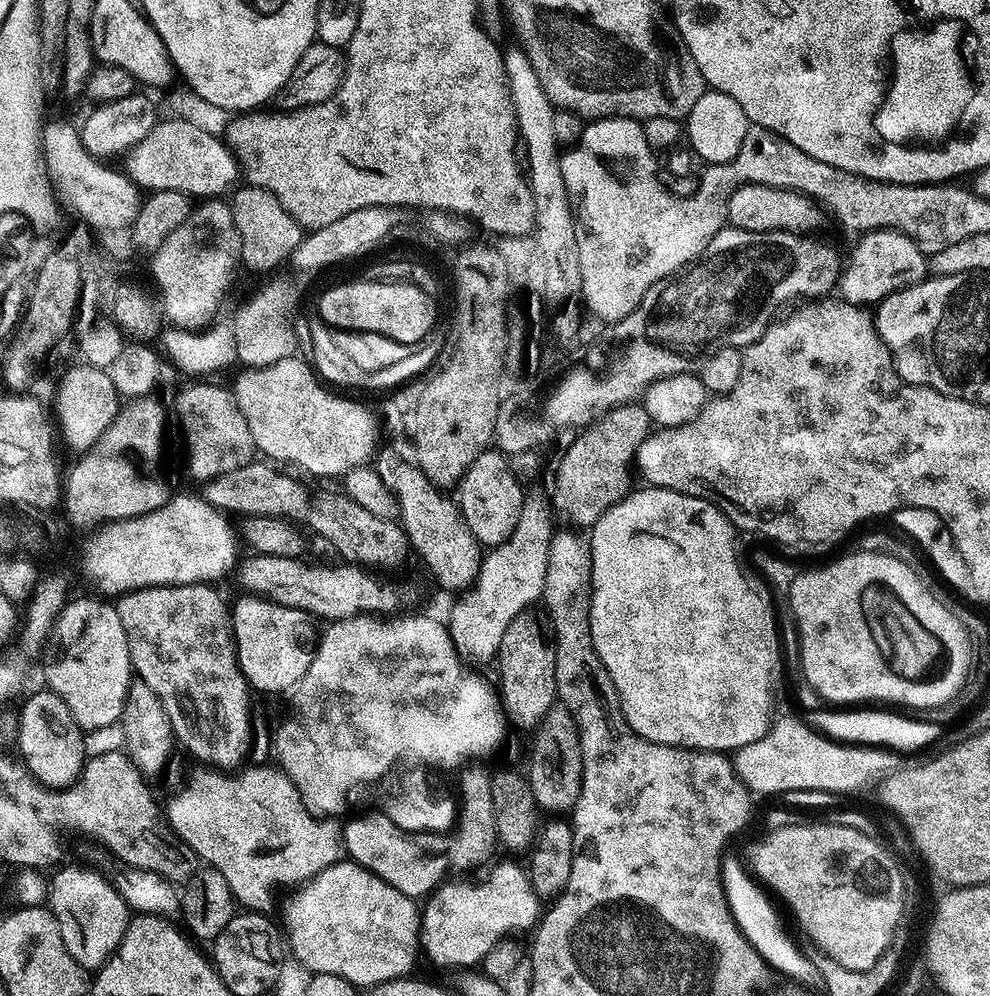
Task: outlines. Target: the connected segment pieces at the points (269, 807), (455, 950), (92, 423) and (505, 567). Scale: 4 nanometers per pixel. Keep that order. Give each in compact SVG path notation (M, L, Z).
M245 767L243 770L233 771L231 774L225 774L220 770L200 770L204 772L194 773L193 776L189 778L188 785L169 802L168 808L166 804L166 819L168 825L175 830L177 836L196 851L197 857L199 857L205 865L215 868L217 872L222 874L222 878L226 878L226 882L230 886L233 897L235 897L245 909L264 914L269 911L267 908L272 904L272 891L274 891L279 884L292 884L291 886L303 885L322 870L326 870L331 864L339 864L341 860L345 859L344 829L339 819L321 818L317 813L311 812L311 810L304 805L304 800L298 794L294 782L279 767L247 768L248 767Z
M500 864L496 869L493 870L492 874L489 876L488 880L484 880L480 885L475 888L472 884L448 884L449 882L441 883L440 887L436 889L435 892L431 893L427 897L426 903L428 905L423 905L422 915L420 918L420 944L422 947L422 952L425 957L429 956L436 964L446 964L450 968L464 968L467 969L469 966L479 965L485 958L486 954L490 954L490 950L494 950L494 946L500 940L507 940L513 934L520 934L523 928L531 929L533 925L539 921L542 915L542 901L536 892L532 889L532 882L528 879L528 873L523 867L520 868L516 864Z
M80 362L77 368L70 369L58 380L58 387L54 392L55 400L55 419L58 421L59 435L60 432L64 435L65 442L76 454L83 454L98 443L122 407L122 397L116 392L109 373L103 367L96 367L87 362Z
M536 490L524 493L522 514L518 514L514 534L481 559L475 585L461 595L464 597L452 608L452 621L446 624L456 652L462 660L476 666L497 659L506 626L510 626L518 614L529 611L535 605L532 603L535 600L537 603L544 595L546 562L550 558L550 542L554 535L554 505L547 491L532 491Z

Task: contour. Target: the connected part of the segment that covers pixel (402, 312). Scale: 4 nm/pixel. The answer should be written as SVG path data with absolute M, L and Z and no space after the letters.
M348 278L344 284L343 288L336 288L324 298L324 322L332 330L373 332L392 338L395 342L419 345L429 339L428 331L438 323L438 317L433 313L437 301L431 299L427 291L393 287L390 281L357 285L354 278Z

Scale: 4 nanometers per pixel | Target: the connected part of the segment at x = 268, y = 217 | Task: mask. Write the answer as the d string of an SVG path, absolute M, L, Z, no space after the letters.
M237 187L231 193L233 196L230 208L234 226L240 235L240 259L243 267L248 267L252 272L272 272L283 260L284 263L291 261L302 239L300 223L288 213L286 206L282 206L282 202L278 202L278 198L270 190L243 187Z

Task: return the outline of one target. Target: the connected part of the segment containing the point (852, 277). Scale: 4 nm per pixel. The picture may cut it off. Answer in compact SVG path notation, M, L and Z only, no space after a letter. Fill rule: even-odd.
M877 228L874 232L865 232L846 256L838 281L838 292L843 297L852 292L852 304L875 306L890 294L911 284L919 284L929 275L928 261L922 250L906 234L894 232L891 228Z

